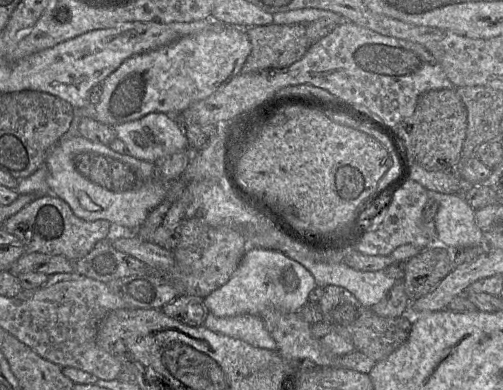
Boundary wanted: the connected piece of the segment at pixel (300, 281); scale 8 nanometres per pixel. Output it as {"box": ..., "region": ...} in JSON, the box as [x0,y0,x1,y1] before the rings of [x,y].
{"box":[204,246,316,317],"region":[[[249,246],[231,278],[205,297],[204,304],[217,317],[259,316],[265,309],[298,313],[316,286],[311,273],[284,253]]]}

